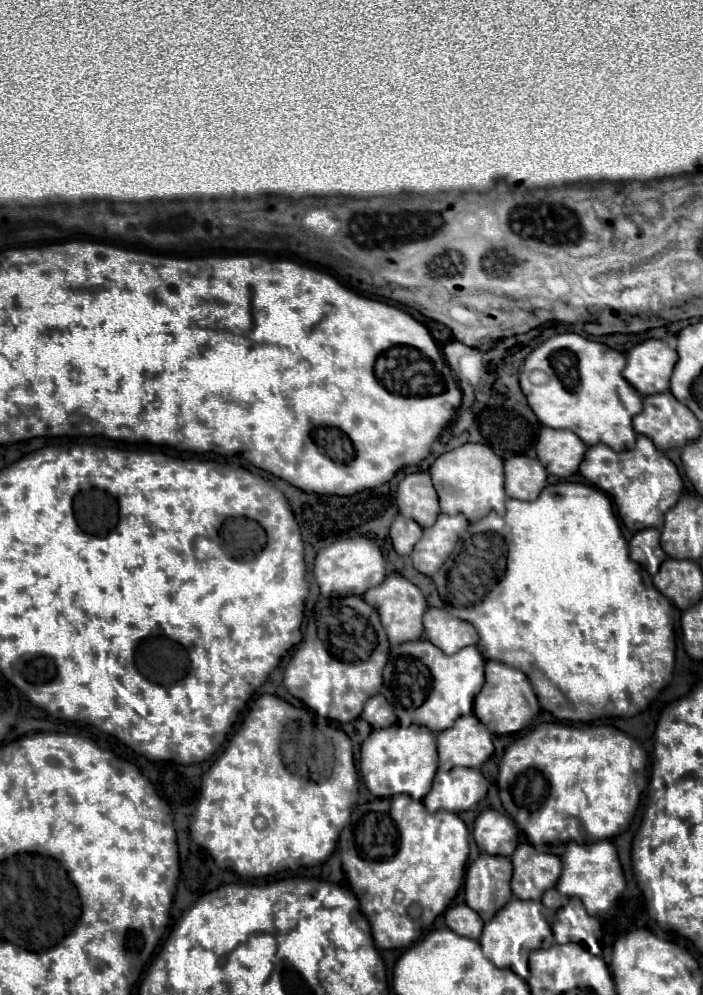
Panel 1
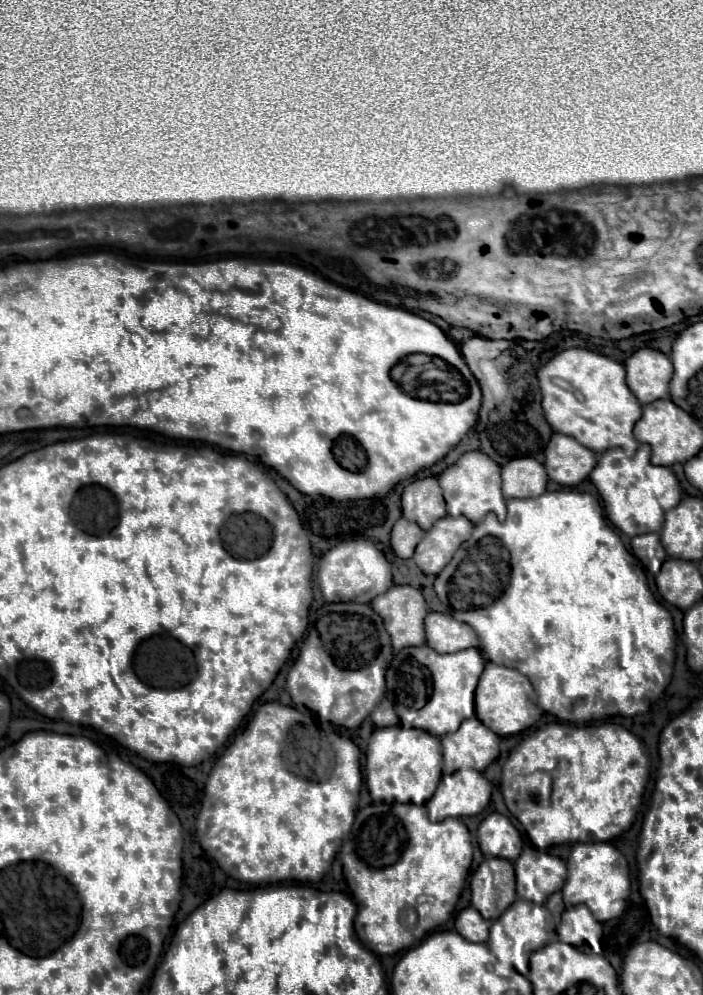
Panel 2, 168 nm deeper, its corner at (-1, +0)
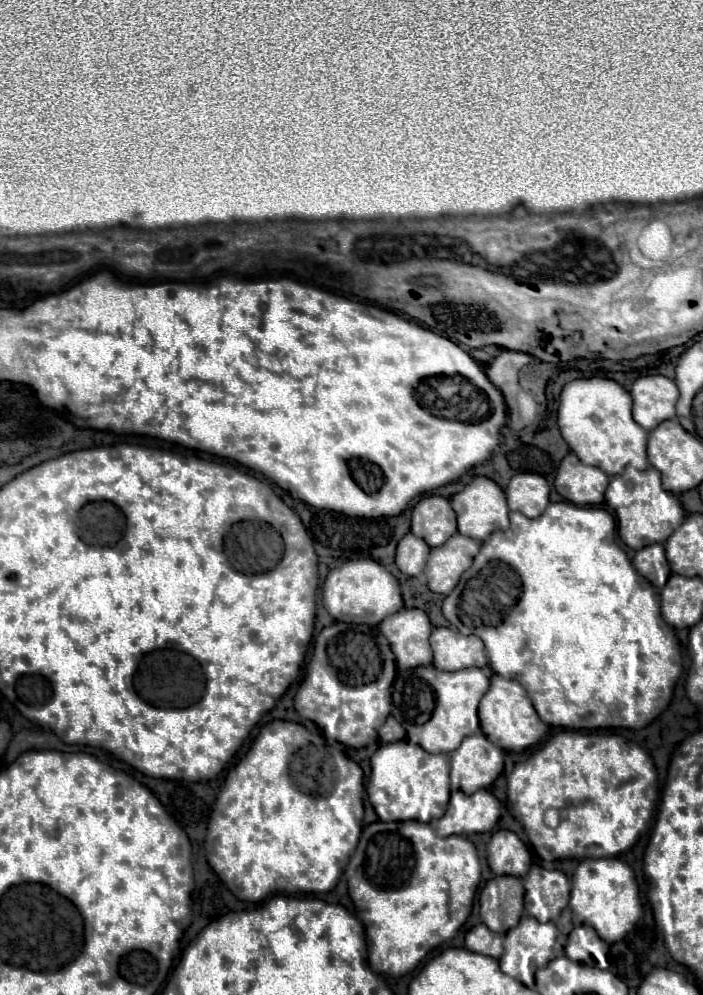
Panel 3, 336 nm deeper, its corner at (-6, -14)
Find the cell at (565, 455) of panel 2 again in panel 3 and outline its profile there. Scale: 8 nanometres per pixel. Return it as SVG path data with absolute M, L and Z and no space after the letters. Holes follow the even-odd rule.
M568 454L562 460L562 466L556 474L554 486L560 496L566 500L590 506L590 504L602 504L604 502L604 490L610 482L610 476L602 472L600 468L582 464L576 454Z

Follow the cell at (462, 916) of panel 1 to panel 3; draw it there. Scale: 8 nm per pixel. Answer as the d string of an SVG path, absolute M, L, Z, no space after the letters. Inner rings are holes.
M478 924L466 934L466 948L470 952L500 958L502 956L502 936L498 932L492 932L486 924Z

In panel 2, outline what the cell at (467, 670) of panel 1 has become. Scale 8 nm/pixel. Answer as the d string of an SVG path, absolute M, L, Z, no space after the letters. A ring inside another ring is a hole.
M425 644L419 648L405 648L401 650L401 654L405 654L405 658L413 658L413 662L421 666L421 670L429 670L429 674L433 674L433 694L429 694L429 702L421 706L421 714L417 714L417 718L441 718L441 722L401 722L403 728L421 728L433 736L445 736L457 730L457 726L465 718L475 716L475 688L485 668L485 658L477 648L467 648L453 654L439 654Z

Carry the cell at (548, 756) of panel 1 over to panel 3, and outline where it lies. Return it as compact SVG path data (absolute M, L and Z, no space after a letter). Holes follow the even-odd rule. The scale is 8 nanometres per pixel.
M562 730L526 762L514 768L507 778L507 803L513 816L522 822L530 844L542 860L606 858L630 850L647 830L658 798L656 784L654 762L638 744L619 735ZM548 808L560 812L558 828L544 826L544 812Z

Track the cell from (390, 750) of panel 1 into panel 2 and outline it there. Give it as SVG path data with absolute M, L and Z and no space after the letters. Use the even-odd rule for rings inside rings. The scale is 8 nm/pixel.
M375 728L365 750L365 776L373 802L425 804L441 778L441 740L417 728Z

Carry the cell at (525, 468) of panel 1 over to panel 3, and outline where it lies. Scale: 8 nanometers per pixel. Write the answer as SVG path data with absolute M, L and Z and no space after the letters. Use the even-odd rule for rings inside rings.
M530 472L518 474L510 480L506 488L506 498L510 510L522 512L528 518L538 518L549 505L550 487L543 476Z

